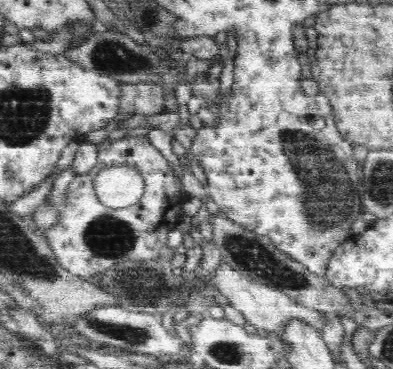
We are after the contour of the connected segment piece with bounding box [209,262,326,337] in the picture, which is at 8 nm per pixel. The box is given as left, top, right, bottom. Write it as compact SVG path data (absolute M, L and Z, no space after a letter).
M220 262L217 268L209 273L209 280L210 284L216 287L228 299L229 305L240 311L245 320L262 334L272 335L273 333L273 337L278 337L284 332L284 326L290 320L304 322L315 328L318 332L324 330L326 325L326 321L324 321L325 313L298 303L298 301L292 299L292 297L289 297L279 289L260 284L254 279L240 274L224 262Z

